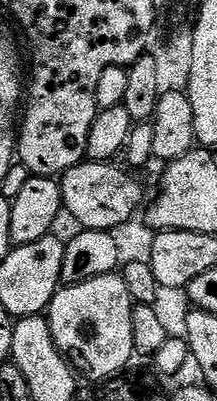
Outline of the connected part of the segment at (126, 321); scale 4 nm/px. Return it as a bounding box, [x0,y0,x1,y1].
[47,274,134,381]

